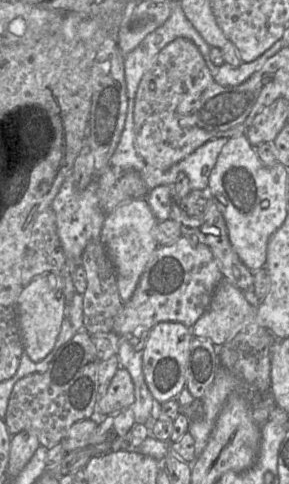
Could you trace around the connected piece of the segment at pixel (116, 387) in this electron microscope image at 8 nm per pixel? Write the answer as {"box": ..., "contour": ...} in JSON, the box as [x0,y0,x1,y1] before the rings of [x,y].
{"box":[91,367,135,424],"contour":[[[120,367],[113,376],[106,394],[97,401],[91,418],[97,424],[109,414],[131,408],[135,401],[134,383],[129,372]]]}

